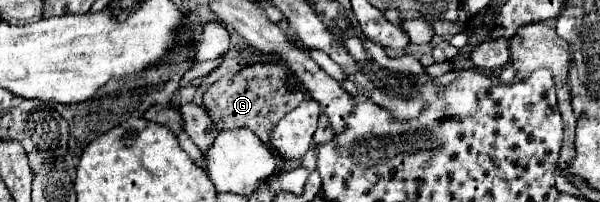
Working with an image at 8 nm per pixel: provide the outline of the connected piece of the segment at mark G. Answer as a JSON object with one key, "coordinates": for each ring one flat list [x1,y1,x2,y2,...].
{"coordinates":[[280,62,244,66,232,78,224,76,204,92,204,108,218,132,250,128,266,146,270,144,270,132,276,120,286,116,302,100,304,92,300,88,290,88,290,74]]}

